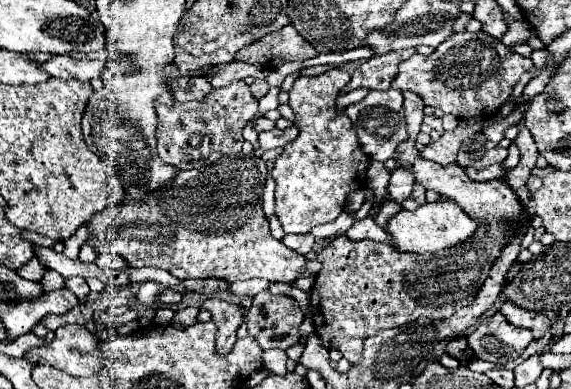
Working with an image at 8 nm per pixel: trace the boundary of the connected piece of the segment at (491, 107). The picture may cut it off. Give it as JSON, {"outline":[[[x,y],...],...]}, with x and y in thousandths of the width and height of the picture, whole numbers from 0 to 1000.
{"outline":[[[799,85],[785,95],[757,141],[725,141],[701,167],[701,183],[687,213],[690,229],[732,239],[746,270],[792,290],[802,306],[862,301],[893,249],[911,193],[932,177],[935,162],[914,141],[904,141],[879,105],[837,85]]]}

